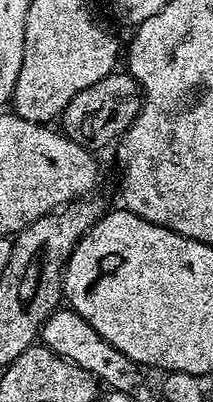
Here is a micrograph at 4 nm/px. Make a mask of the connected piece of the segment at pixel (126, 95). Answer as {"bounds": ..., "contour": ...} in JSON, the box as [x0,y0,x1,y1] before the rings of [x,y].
{"bounds":[59,73,142,153],"contour":[[[114,73],[103,77],[103,81],[95,81],[95,85],[87,85],[83,93],[75,93],[65,112],[59,116],[59,127],[66,137],[75,141],[75,145],[83,145],[88,151],[97,153],[100,147],[107,146],[112,139],[113,142],[120,140],[127,128],[136,121],[142,102],[133,76]]]}

